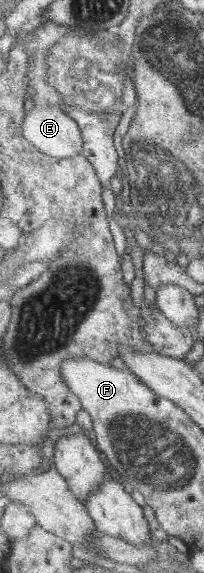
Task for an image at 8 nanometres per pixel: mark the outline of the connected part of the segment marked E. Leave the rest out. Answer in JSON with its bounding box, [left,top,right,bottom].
[25,106,84,159]

